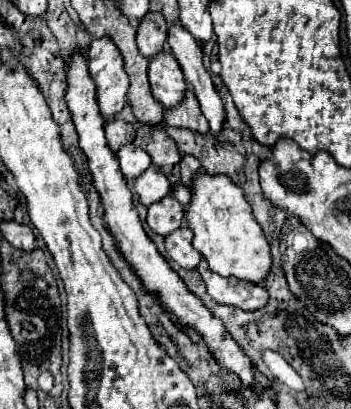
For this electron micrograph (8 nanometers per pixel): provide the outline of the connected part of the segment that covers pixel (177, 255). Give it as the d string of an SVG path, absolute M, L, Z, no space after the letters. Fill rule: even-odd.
M181 226L179 230L171 232L171 236L165 238L167 254L173 262L177 262L181 268L197 268L201 262L201 254L193 248L193 230L187 226Z

